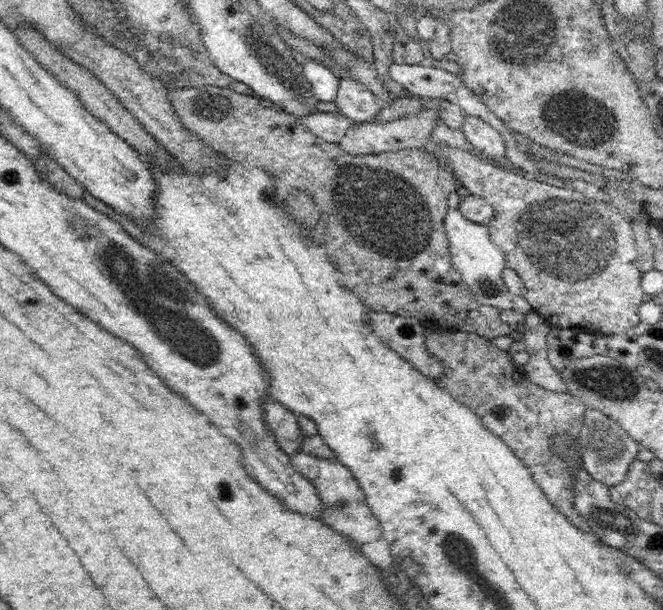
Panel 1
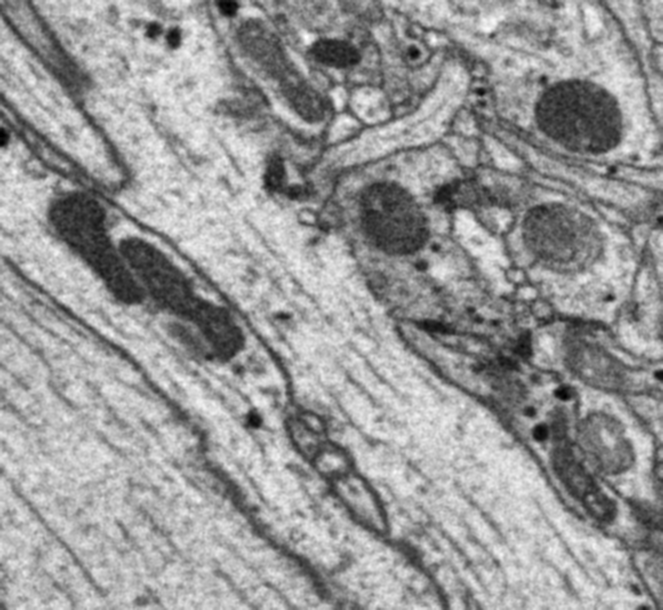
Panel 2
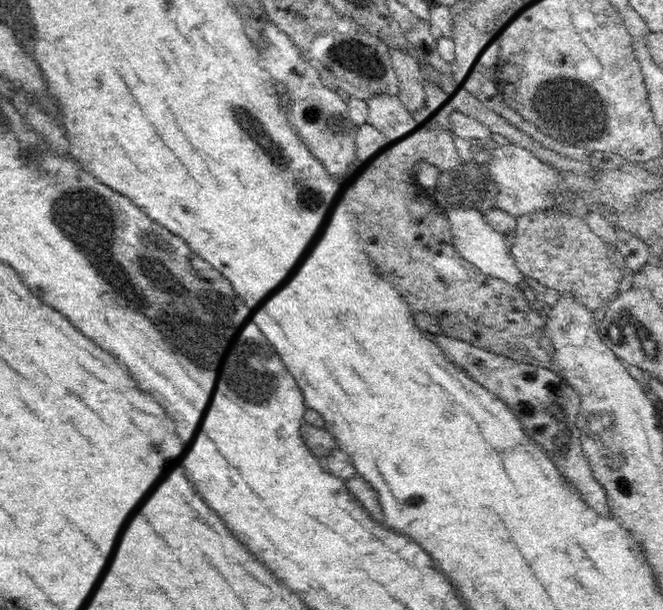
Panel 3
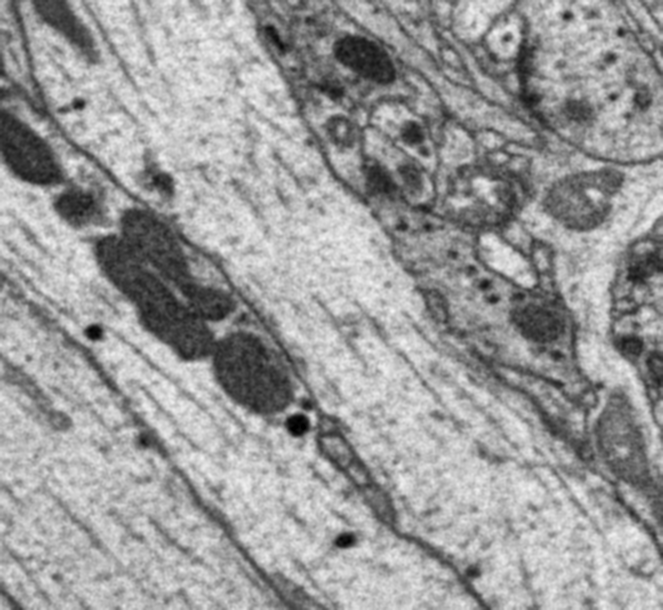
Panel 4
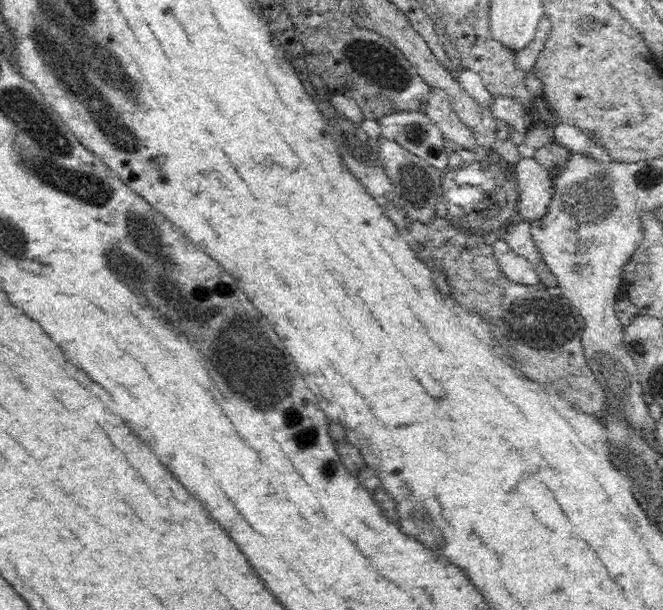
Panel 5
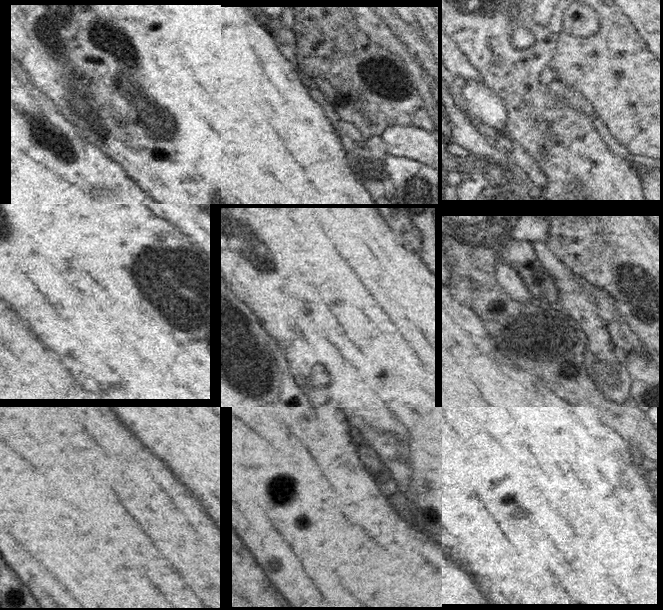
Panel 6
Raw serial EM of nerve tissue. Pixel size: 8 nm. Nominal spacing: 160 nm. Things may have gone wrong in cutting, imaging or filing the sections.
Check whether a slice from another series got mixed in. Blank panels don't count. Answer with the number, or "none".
none

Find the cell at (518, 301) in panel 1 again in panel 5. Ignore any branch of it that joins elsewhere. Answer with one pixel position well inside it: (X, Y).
(518, 268)

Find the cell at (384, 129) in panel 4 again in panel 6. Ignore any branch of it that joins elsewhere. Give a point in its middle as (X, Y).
(414, 142)

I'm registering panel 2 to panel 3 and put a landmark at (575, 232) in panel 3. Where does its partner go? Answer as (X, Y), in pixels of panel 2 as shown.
(582, 237)

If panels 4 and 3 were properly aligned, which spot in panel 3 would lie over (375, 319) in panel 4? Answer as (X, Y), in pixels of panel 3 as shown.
(367, 313)

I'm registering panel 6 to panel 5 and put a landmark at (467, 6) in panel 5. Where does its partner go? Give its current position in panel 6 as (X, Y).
(463, 2)

